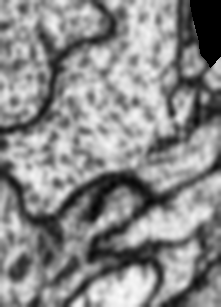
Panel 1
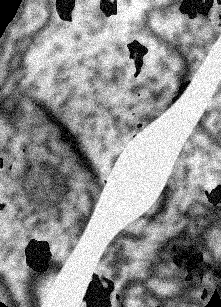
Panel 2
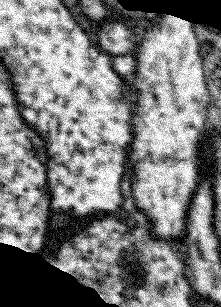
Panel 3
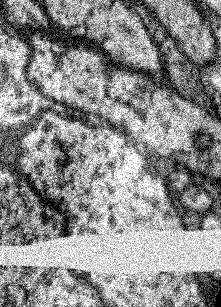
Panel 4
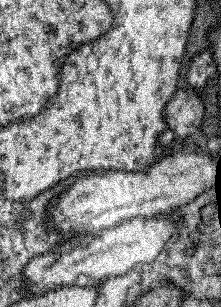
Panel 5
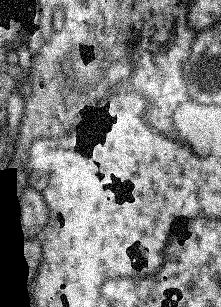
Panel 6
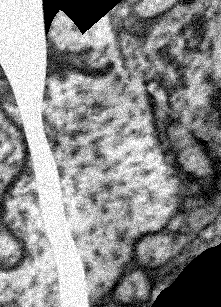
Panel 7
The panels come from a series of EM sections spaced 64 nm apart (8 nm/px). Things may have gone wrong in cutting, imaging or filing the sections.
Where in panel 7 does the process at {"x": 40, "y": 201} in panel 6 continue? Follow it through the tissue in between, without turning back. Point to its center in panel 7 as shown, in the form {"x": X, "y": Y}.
{"x": 154, "y": 250}

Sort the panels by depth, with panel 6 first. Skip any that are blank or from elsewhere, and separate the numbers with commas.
6, 2, 7, 1, 5, 3, 4

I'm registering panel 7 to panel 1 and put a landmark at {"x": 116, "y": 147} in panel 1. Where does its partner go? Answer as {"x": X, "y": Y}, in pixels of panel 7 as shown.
{"x": 133, "y": 162}

